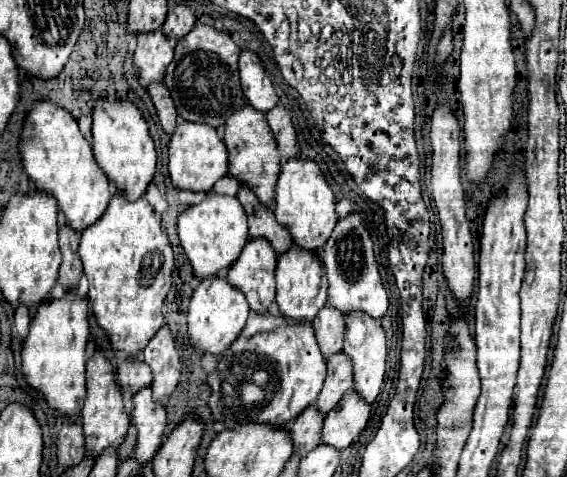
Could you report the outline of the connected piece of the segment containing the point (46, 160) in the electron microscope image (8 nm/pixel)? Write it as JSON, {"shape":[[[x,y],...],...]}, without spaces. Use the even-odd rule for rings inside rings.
{"shape":[[[36,100],[24,120],[20,154],[28,178],[38,190],[56,196],[60,210],[66,214],[66,224],[74,230],[84,230],[104,214],[112,196],[108,176],[104,176],[102,168],[96,164],[90,142],[82,136],[76,118],[68,110],[56,106],[52,100]]]}

